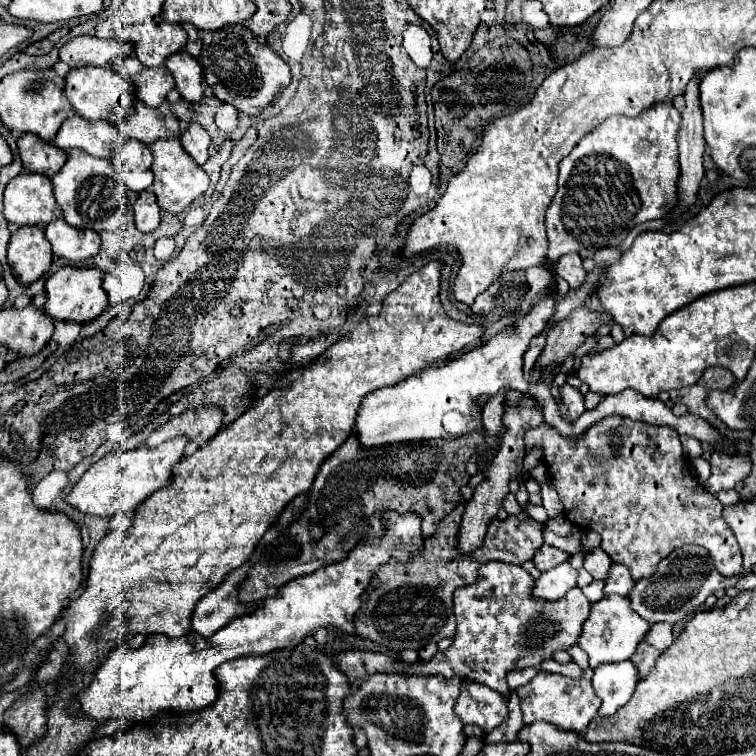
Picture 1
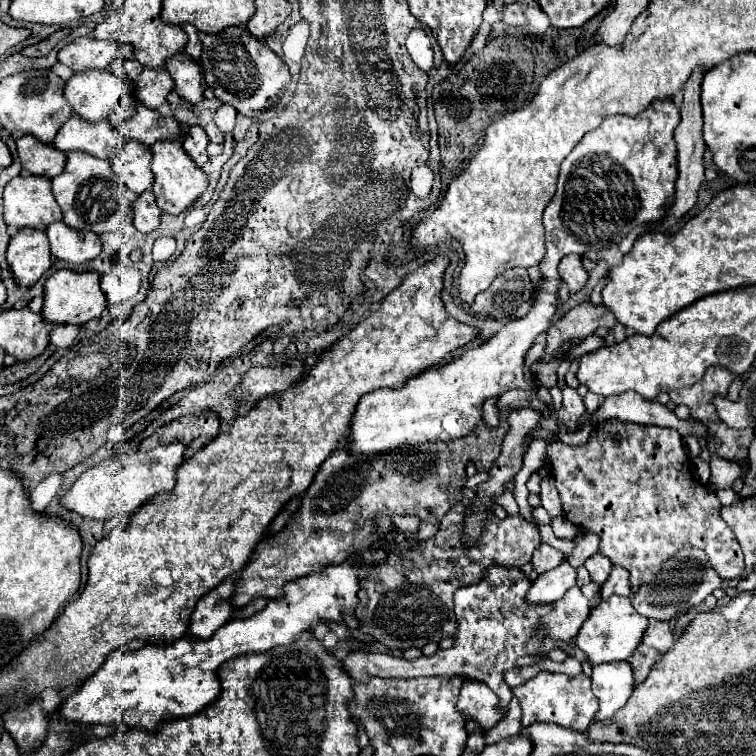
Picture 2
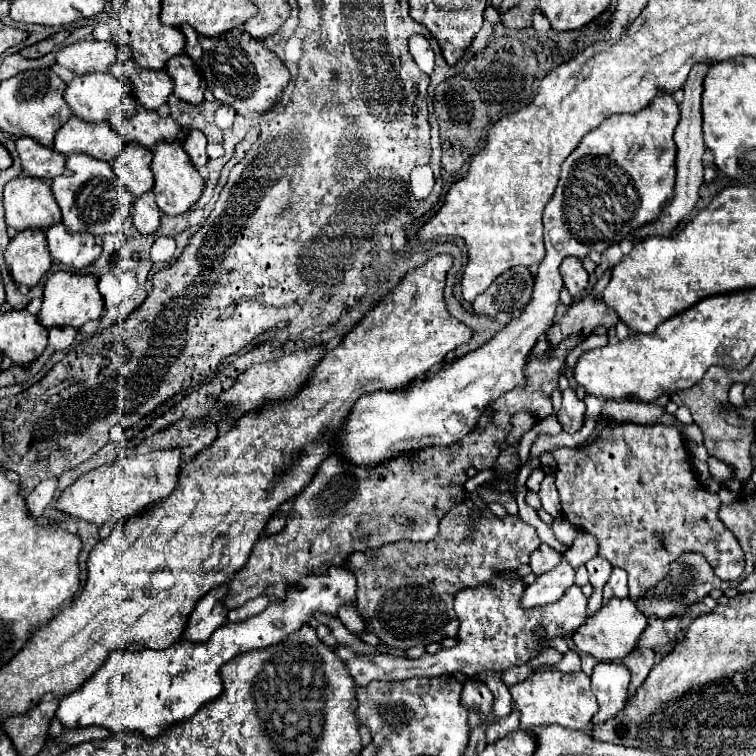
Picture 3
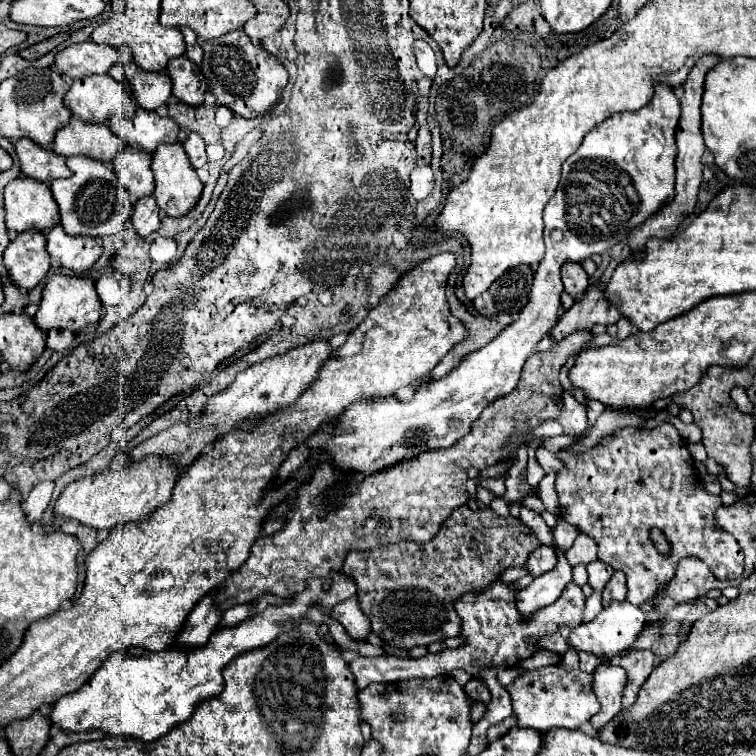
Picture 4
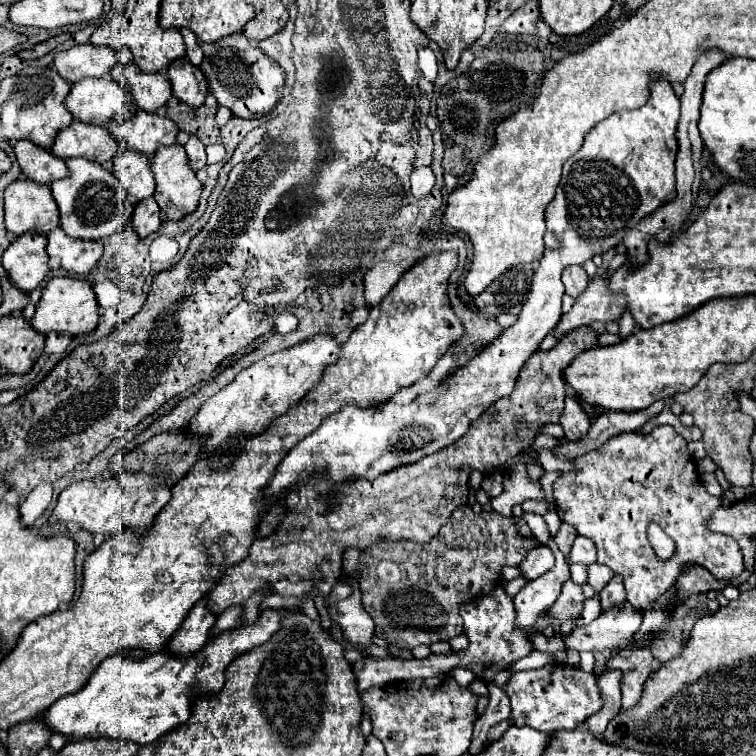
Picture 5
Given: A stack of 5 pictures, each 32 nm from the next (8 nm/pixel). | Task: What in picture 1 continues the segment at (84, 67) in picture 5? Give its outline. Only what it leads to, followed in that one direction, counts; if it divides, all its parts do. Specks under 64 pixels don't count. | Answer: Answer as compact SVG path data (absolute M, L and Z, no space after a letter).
M76 36L60 48L60 60L70 68L80 66L108 66L118 56L132 52L132 44L116 38L96 38L96 36Z

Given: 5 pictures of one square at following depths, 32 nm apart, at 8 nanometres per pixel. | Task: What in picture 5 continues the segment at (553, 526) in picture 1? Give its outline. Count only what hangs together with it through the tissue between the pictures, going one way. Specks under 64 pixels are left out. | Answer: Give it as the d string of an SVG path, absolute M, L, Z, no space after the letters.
M560 524L560 530L558 530L558 534L554 536L554 542L556 542L556 546L566 554L566 560L568 560L568 552L570 552L570 548L572 548L574 538L576 538L576 530L574 530L574 526Z

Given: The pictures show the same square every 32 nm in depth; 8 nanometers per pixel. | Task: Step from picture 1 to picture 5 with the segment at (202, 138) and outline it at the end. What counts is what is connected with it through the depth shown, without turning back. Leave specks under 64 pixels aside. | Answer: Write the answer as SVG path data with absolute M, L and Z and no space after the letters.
M190 136L190 140L184 144L184 150L188 154L188 160L190 160L192 170L200 170L206 164L204 144L202 144L202 140L198 140L198 136Z

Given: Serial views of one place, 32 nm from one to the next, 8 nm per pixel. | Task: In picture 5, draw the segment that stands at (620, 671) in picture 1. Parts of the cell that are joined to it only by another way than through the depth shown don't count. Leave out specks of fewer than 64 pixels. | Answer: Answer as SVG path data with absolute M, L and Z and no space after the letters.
M604 668L598 676L596 676L596 686L600 690L602 696L602 708L600 712L596 712L596 716L590 716L584 724L590 726L590 730L600 736L604 732L604 728L608 726L608 722L620 712L620 696L622 696L622 672L616 668Z

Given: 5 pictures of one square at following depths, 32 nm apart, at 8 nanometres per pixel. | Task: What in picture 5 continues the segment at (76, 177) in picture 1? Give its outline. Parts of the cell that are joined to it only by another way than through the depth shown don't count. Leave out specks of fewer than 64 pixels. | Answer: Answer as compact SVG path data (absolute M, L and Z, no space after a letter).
M68 158L66 166L70 170L70 176L50 184L52 196L60 208L62 230L72 238L88 240L98 240L116 234L130 218L132 204L128 202L128 194L124 192L124 188L120 188L112 170L86 158Z

